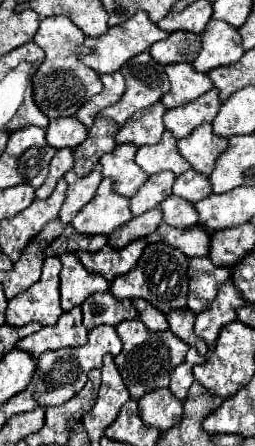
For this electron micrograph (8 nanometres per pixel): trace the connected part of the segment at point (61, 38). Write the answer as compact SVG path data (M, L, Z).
M50 16L40 20L34 42L46 52L46 58L36 70L32 84L34 100L48 118L76 116L78 108L86 104L86 100L90 100L94 94L100 94L104 88L100 82L100 74L80 62L80 54L88 52L88 48L84 48L84 38L86 36L80 32L78 26L72 24L72 20L68 20L68 16Z

